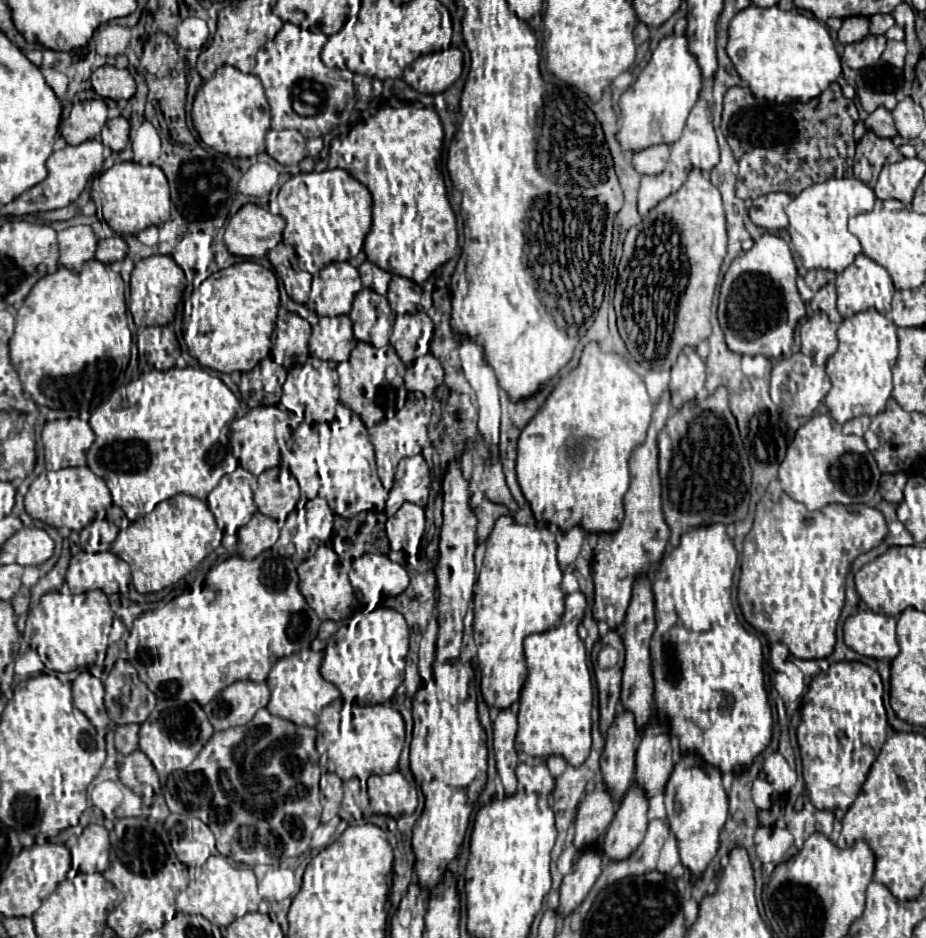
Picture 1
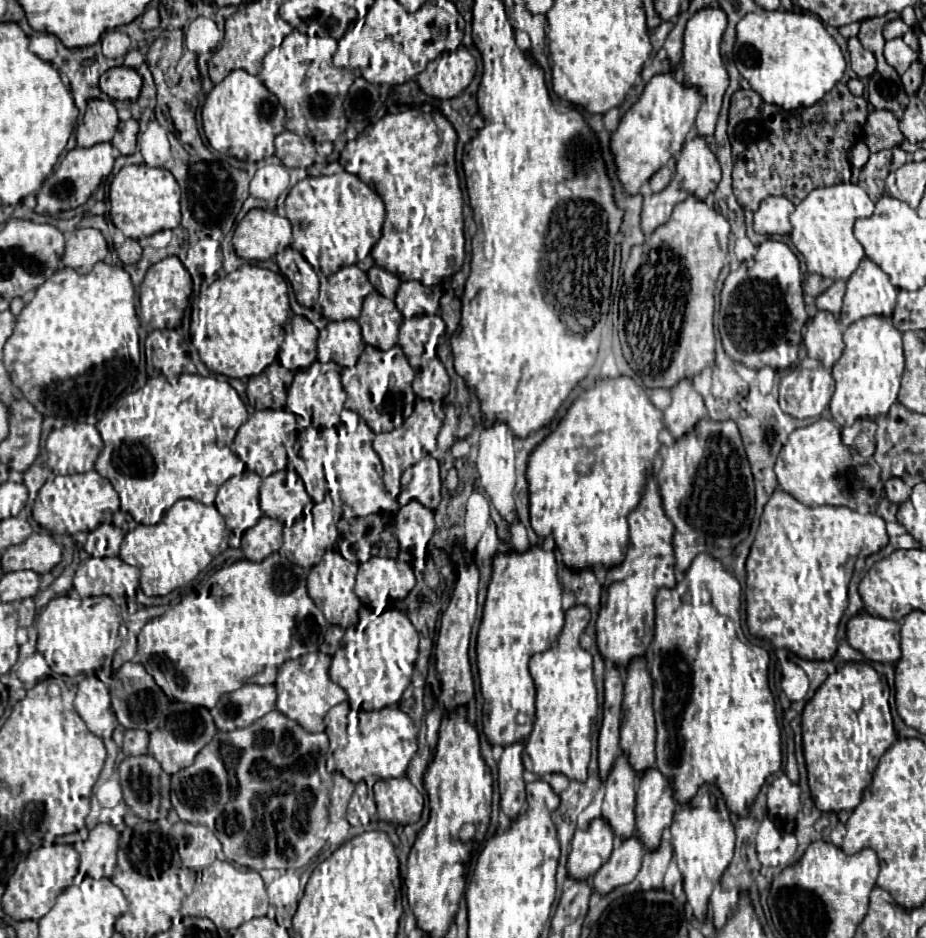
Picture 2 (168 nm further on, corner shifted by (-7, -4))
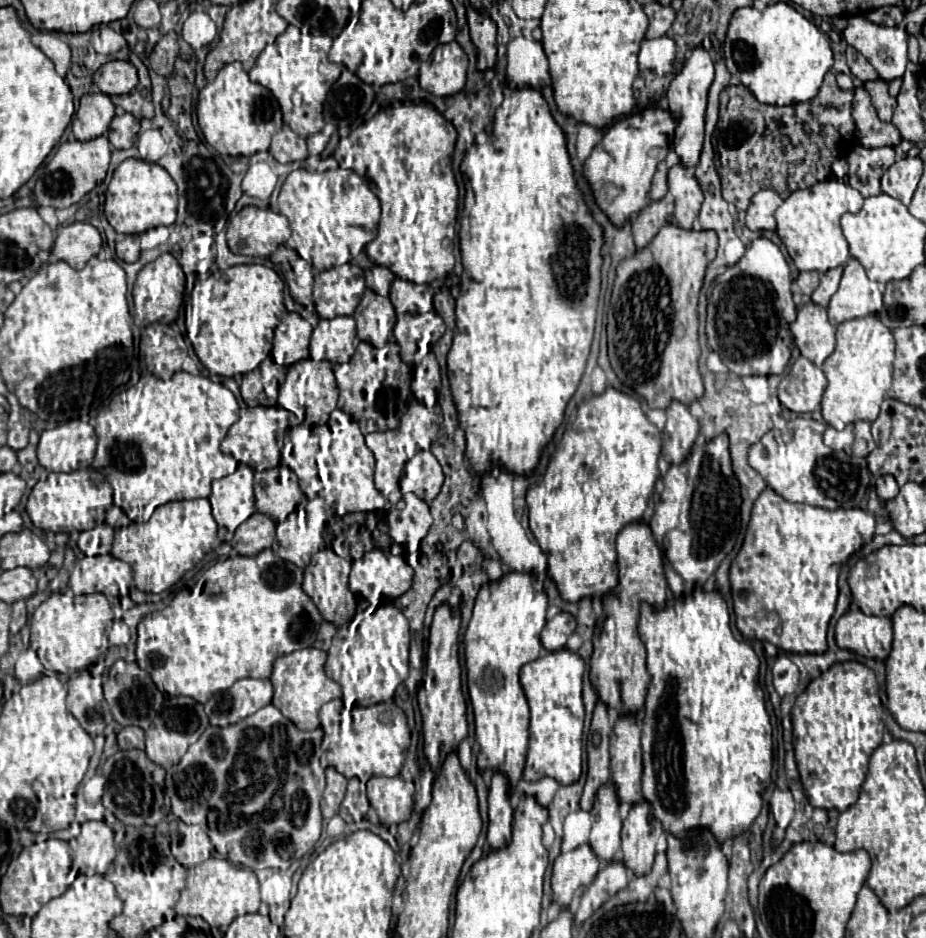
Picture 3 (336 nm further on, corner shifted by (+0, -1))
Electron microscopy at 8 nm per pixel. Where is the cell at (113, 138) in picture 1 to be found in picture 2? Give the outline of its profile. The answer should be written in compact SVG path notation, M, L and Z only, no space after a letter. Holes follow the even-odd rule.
M127 120L121 122L117 128L117 134L113 136L111 144L121 152L121 154L133 154L135 146L137 146L137 132L139 132L139 124L137 120Z

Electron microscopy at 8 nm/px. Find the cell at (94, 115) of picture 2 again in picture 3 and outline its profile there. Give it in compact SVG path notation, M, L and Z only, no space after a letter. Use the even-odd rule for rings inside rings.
M92 93L80 99L80 107L72 119L72 133L78 141L90 141L108 131L114 117L114 105L108 95Z

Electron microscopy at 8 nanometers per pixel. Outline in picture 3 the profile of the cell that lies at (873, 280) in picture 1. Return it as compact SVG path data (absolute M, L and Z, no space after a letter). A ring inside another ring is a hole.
M850 259L844 267L844 275L838 291L830 301L830 323L840 325L848 319L878 313L882 309L884 285L870 281L858 259Z

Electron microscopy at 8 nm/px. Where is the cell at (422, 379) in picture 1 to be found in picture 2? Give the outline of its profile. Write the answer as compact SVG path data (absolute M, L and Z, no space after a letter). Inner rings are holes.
M436 356L425 366L419 368L413 380L413 390L419 398L427 398L439 404L449 392L449 375L441 360Z

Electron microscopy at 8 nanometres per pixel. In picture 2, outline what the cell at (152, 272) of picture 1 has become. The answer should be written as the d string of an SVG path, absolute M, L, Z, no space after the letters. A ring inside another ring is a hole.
M169 256L157 264L153 264L139 288L139 317L145 330L163 330L177 328L183 320L183 312L189 304L192 295L191 276L181 264L177 256Z

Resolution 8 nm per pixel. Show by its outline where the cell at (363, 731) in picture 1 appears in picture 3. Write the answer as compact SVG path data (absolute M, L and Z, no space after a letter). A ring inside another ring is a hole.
M340 697L326 703L320 709L320 723L324 729L324 737L330 745L332 743L336 745L340 731L338 745L328 751L328 763L347 779L356 777L362 783L366 783L372 775L384 775L384 777L398 775L406 759L406 751L410 747L410 729L404 711L396 707L394 701L386 701L368 707L354 707L350 715L342 715L341 721L343 708Z

